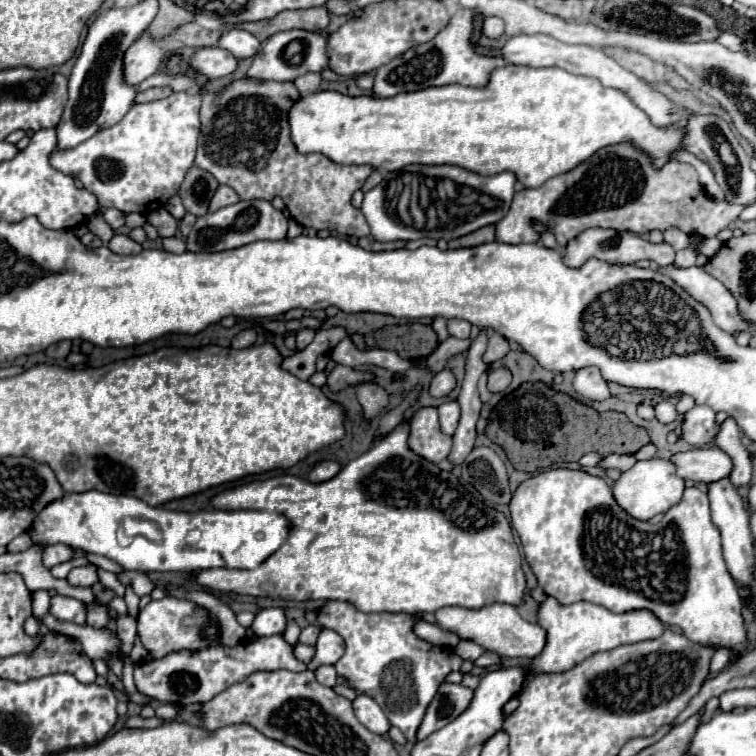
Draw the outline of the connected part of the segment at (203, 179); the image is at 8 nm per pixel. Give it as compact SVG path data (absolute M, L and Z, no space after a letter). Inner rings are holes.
M193 165L193 169L189 169L189 173L185 175L185 181L181 183L179 189L179 197L185 205L185 211L191 215L205 215L209 201L215 193L215 189L219 187L219 183L215 181L215 177L199 167Z

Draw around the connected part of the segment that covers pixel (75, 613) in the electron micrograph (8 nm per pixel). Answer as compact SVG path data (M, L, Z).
M55 595L51 599L51 615L55 615L59 621L73 621L83 625L85 623L85 605L73 597L61 597Z

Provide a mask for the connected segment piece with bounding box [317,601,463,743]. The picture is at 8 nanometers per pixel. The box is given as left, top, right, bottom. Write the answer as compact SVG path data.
M327 601L317 611L321 627L337 631L345 639L345 653L335 669L359 693L371 695L385 711L391 725L399 727L407 741L415 743L415 731L437 687L451 671L459 671L463 659L453 649L443 649L417 637L413 627L421 621L409 613L363 613L347 601Z

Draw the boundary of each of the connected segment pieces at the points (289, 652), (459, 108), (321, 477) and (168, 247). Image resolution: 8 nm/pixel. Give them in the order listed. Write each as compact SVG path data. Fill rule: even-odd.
M281 635L261 637L259 641L239 643L235 647L213 645L209 649L201 649L197 653L181 651L163 657L161 661L151 661L149 665L135 667L135 685L139 693L149 695L161 703L175 703L175 705L191 705L191 703L207 703L227 687L245 681L255 671L305 671L307 665L293 657L293 647L285 643Z
M505 65L499 69L493 69L489 75L489 81L485 87L465 87L465 85L443 85L443 87L427 87L421 91L409 91L409 93L399 93L395 97L369 97L369 95L359 95L359 97L349 97L343 95L339 91L317 91L311 95L301 95L289 109L289 127L291 127L291 141L295 143L295 149L299 153L323 153L325 157L329 157L335 163L341 165L371 165L377 171L397 171L403 169L405 165L411 163L423 163L423 165L457 165L463 169L469 169L473 173L479 175L497 175L501 171L511 171L517 175L517 179L525 185L525 187L541 187L547 179L561 175L569 169L573 169L573 165L585 161L585 157L591 157L597 149L605 147L605 145L613 145L617 141L633 141L639 149L645 149L645 153L649 153L653 157L653 165L661 167L665 165L665 161L669 161L671 151L681 147L681 139L683 139L683 127L685 121L681 125L671 125L665 129L655 127L649 117L637 109L629 97L625 97L621 91L617 89L609 89L603 87L597 79L593 77L585 77L585 75L573 75L565 69L557 69L557 67L523 67L523 65Z
M321 461L317 463L311 471L309 471L309 481L311 483L321 483L321 481L327 481L331 479L333 475L337 475L341 469L341 465L337 461Z
M165 237L161 239L163 241L163 249L165 251L171 251L171 253L183 253L185 251L185 241L179 239L179 237Z

